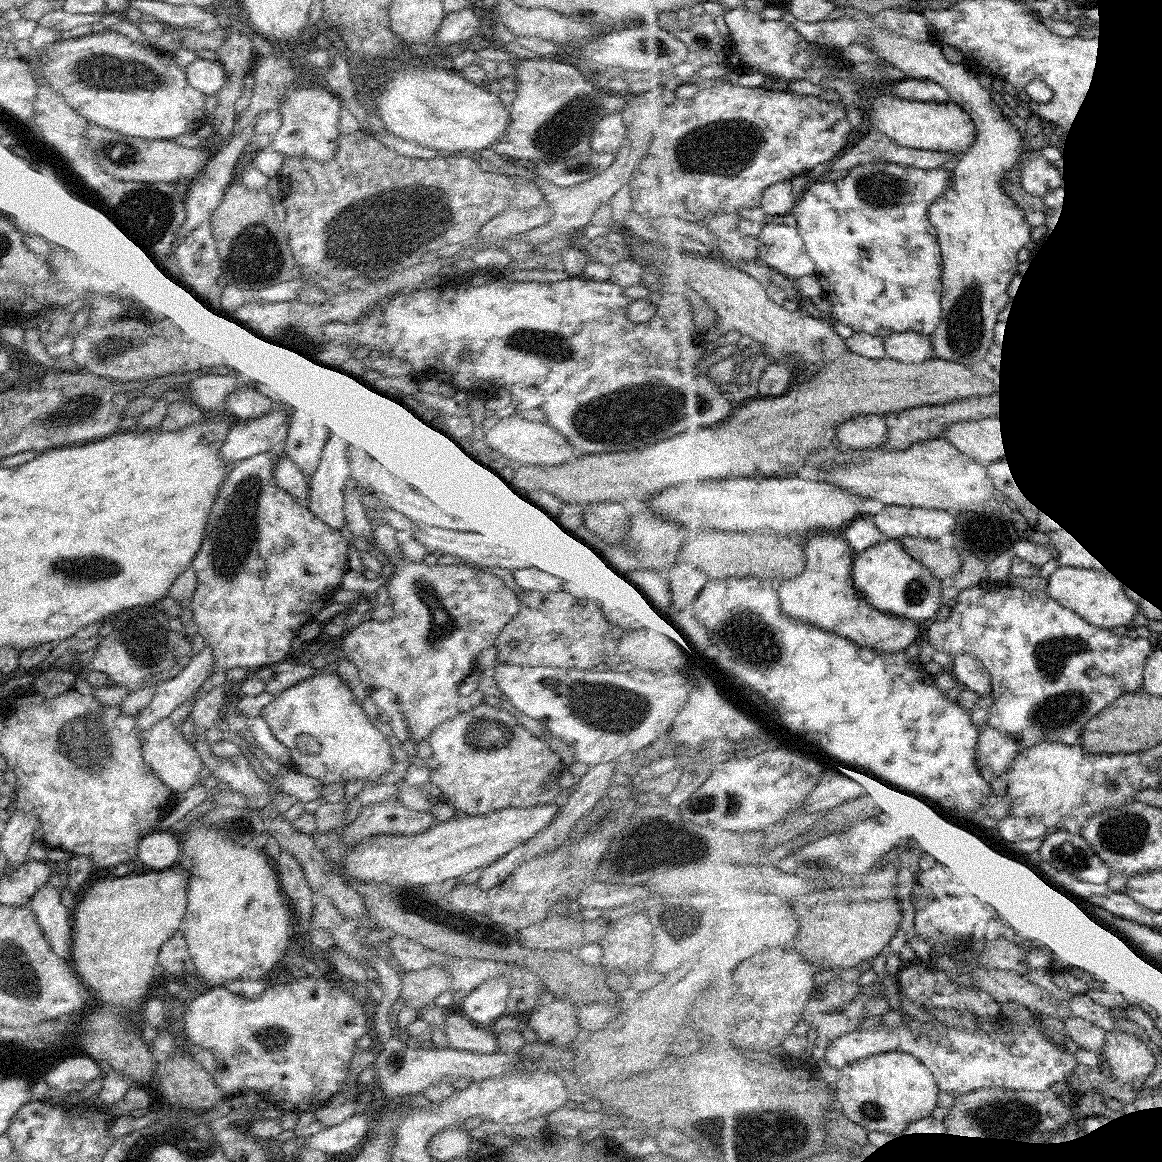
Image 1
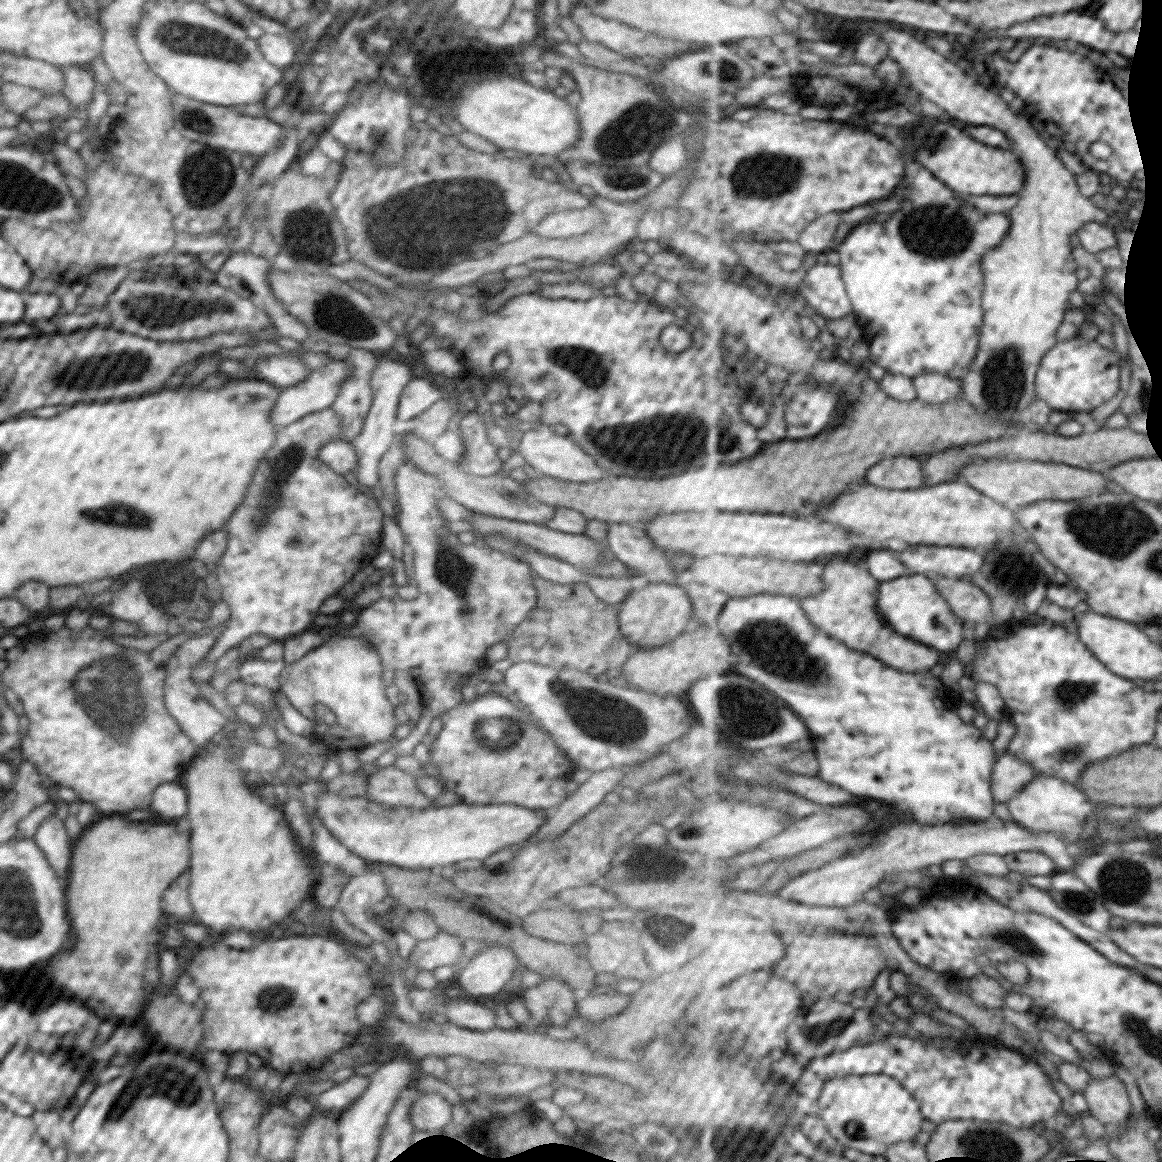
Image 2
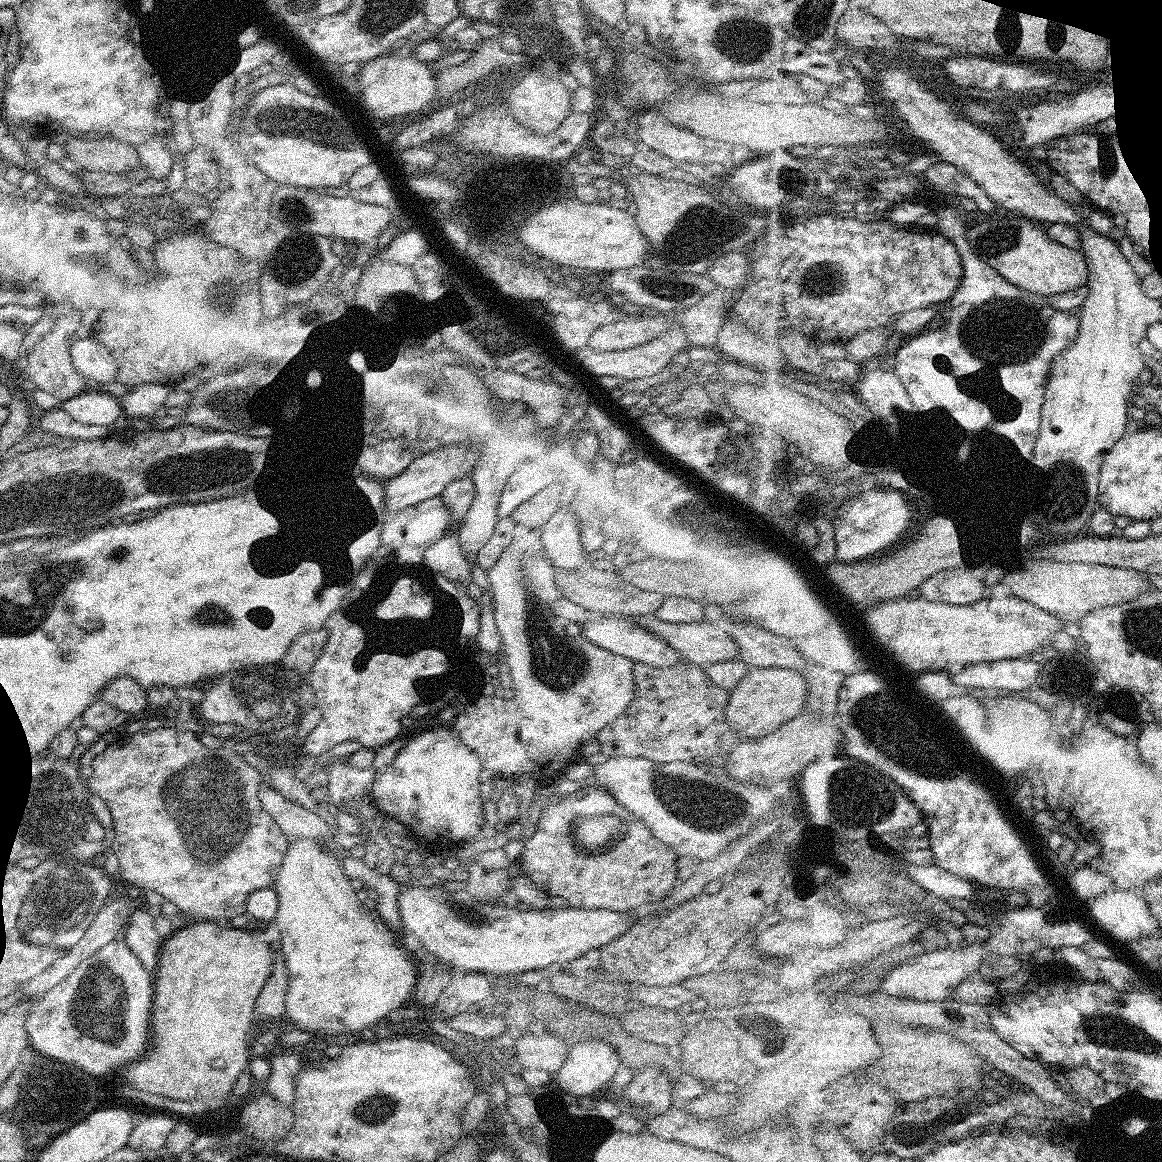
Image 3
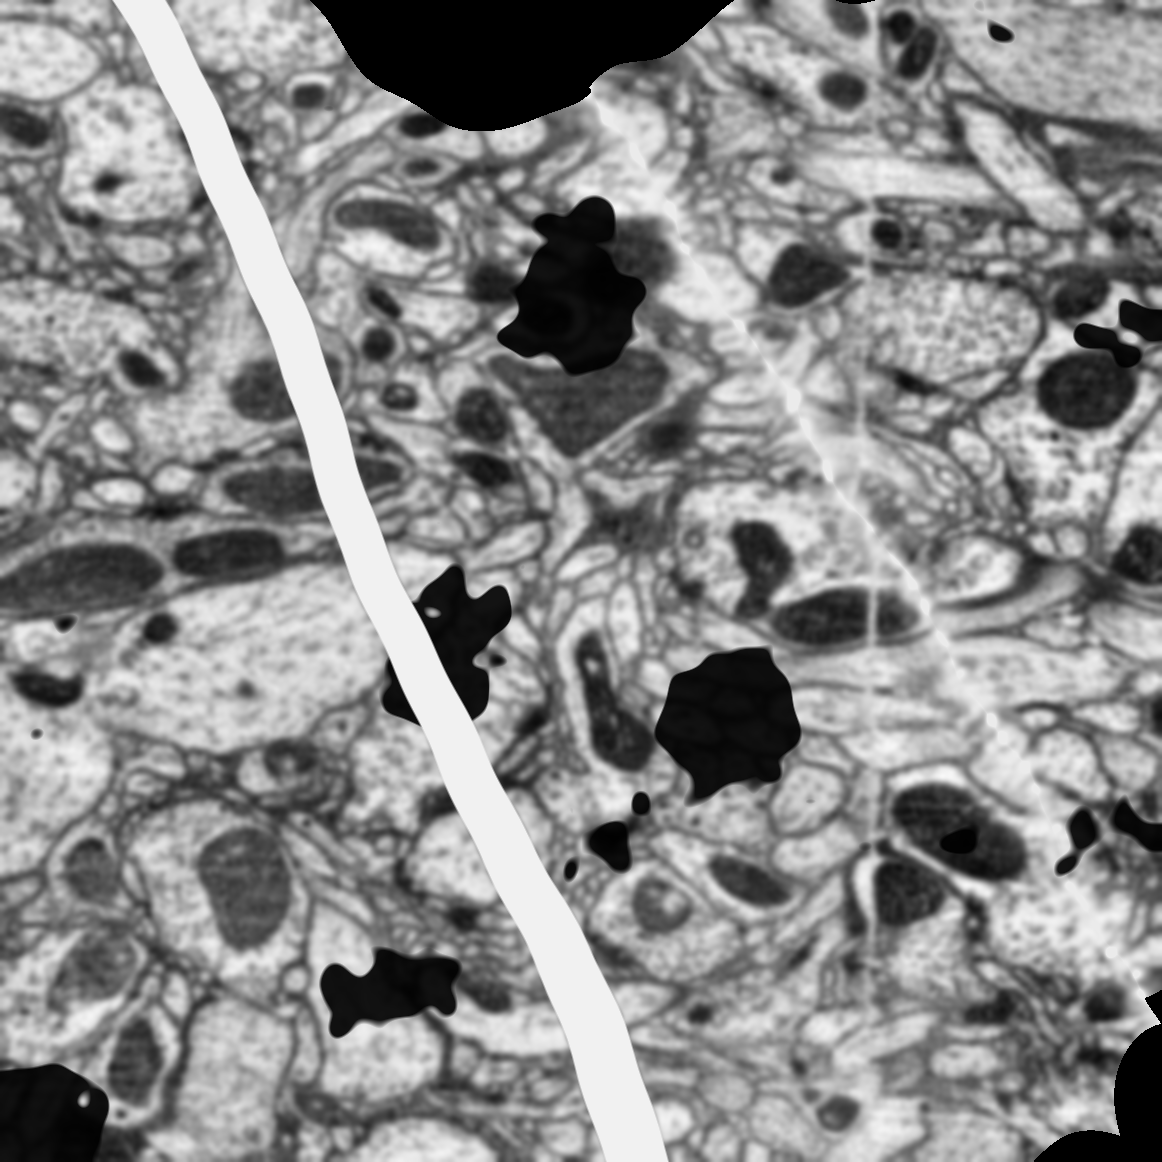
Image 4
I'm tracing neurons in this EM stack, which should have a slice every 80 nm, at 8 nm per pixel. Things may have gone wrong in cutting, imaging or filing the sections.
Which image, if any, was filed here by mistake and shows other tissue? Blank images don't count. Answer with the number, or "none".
none

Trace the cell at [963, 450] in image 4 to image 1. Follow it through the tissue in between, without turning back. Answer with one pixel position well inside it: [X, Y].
[782, 248]

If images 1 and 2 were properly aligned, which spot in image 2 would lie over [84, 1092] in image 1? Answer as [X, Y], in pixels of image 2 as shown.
[74, 1033]

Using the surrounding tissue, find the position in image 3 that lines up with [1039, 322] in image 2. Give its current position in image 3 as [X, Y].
[1102, 423]

